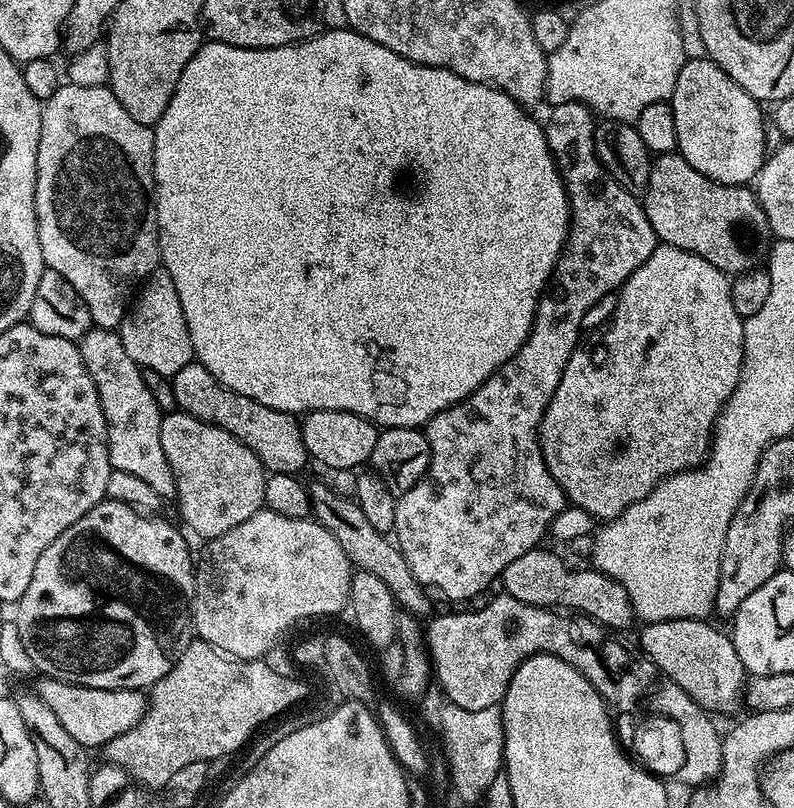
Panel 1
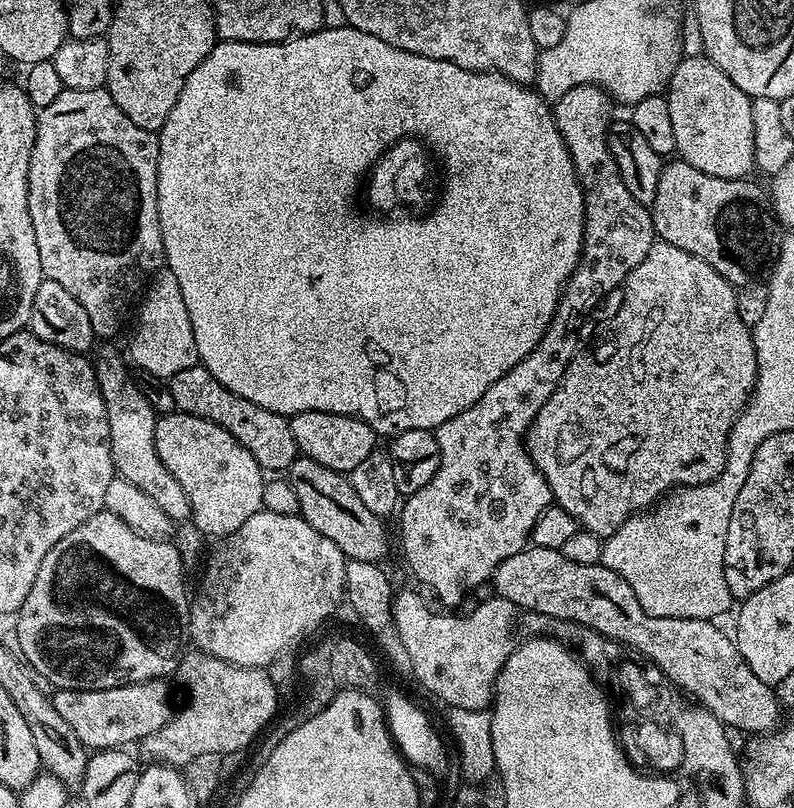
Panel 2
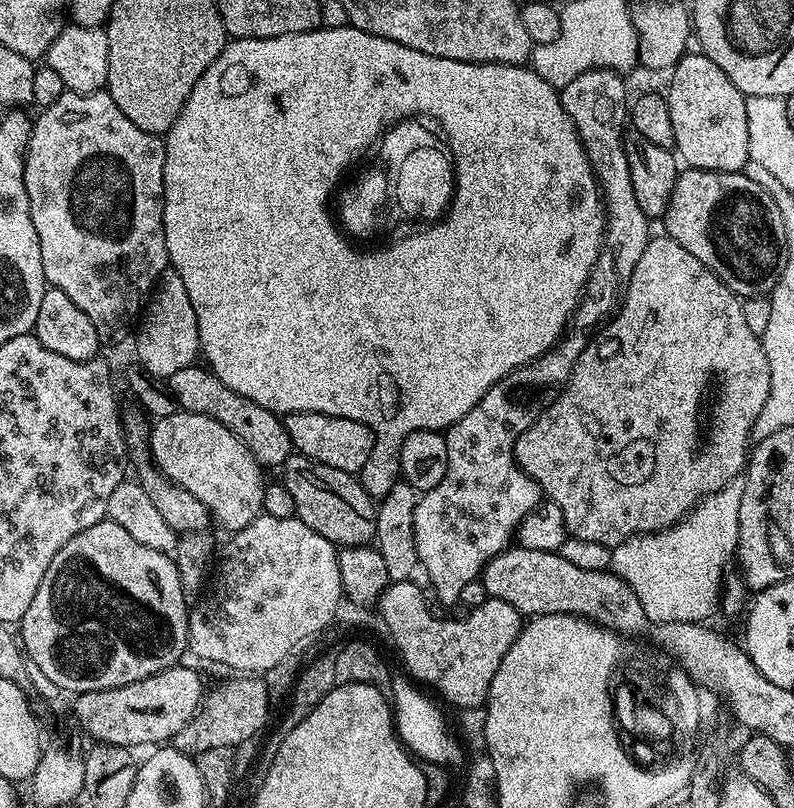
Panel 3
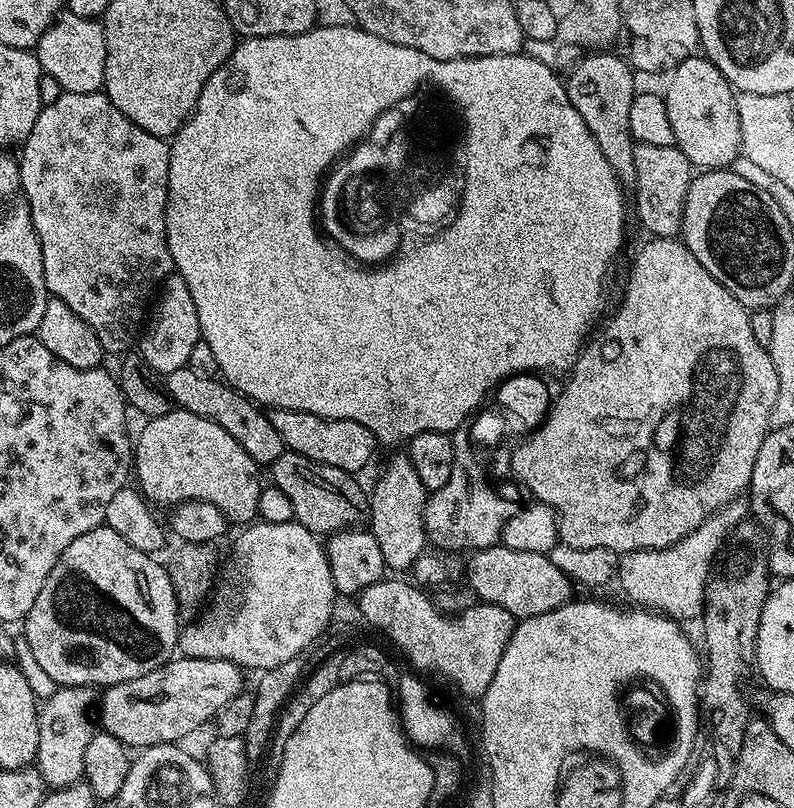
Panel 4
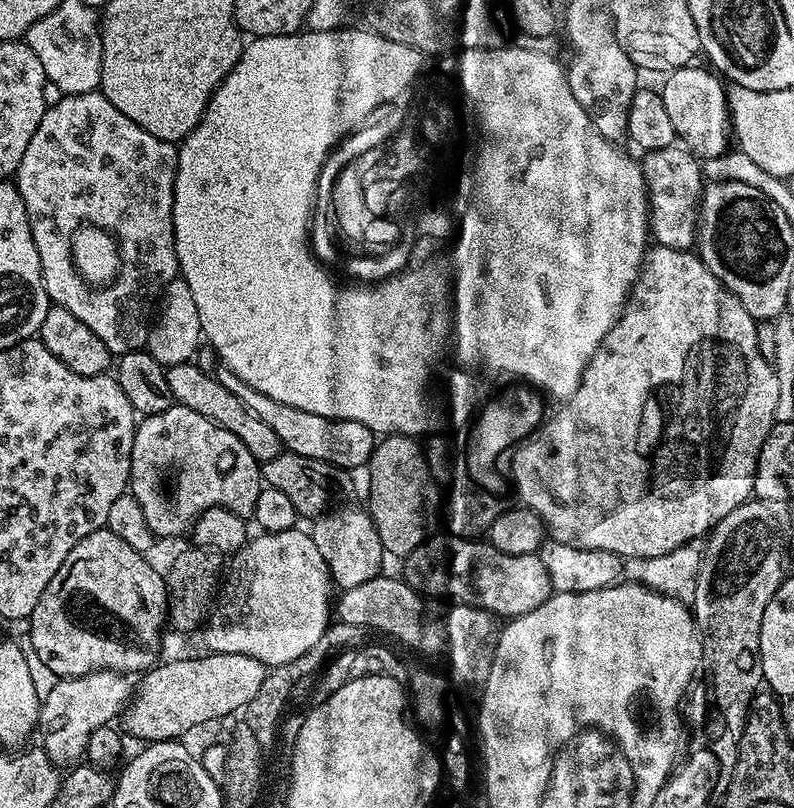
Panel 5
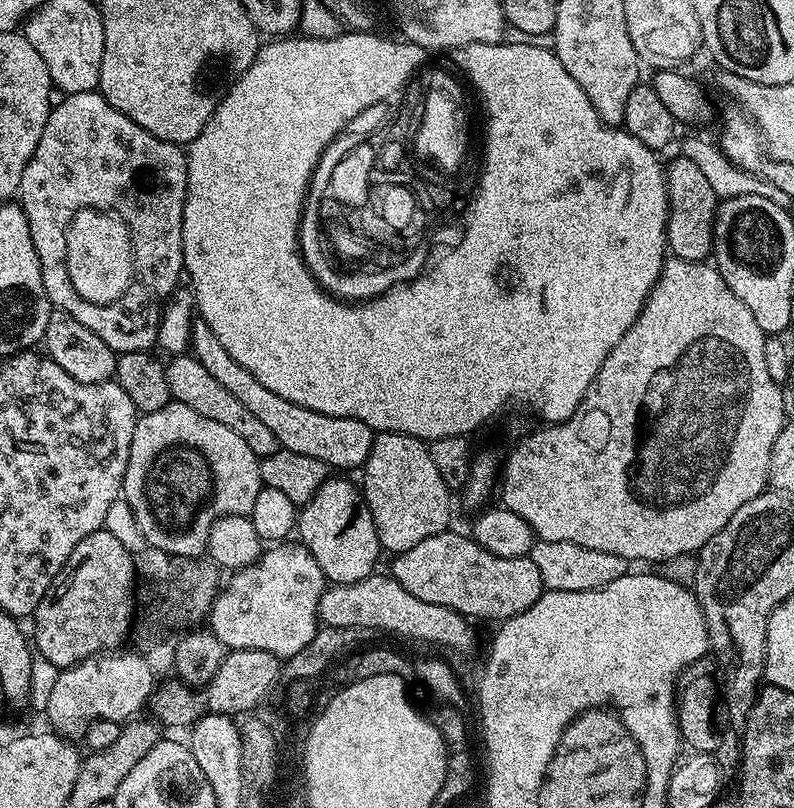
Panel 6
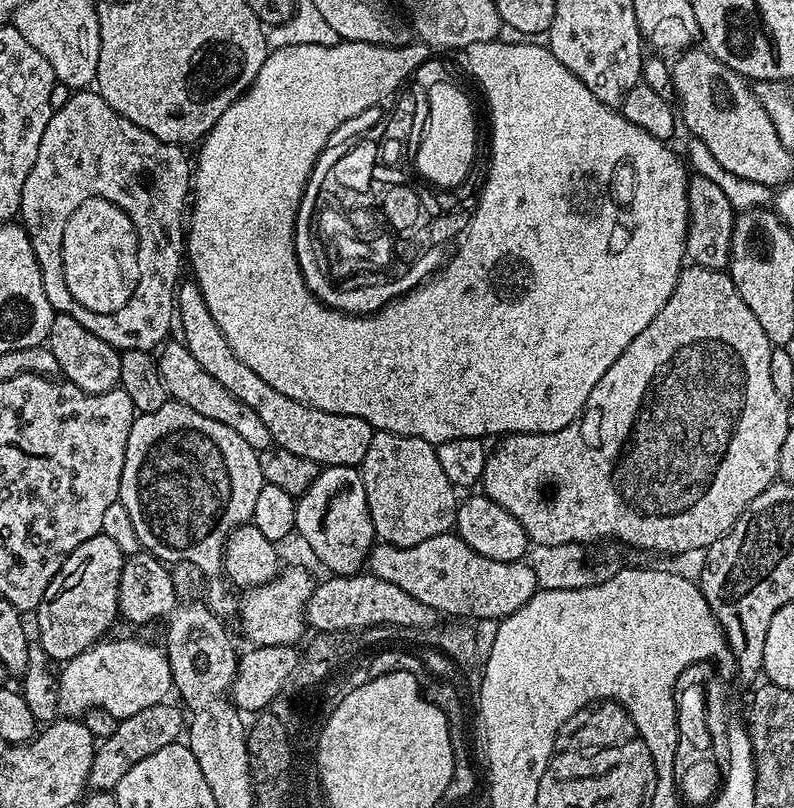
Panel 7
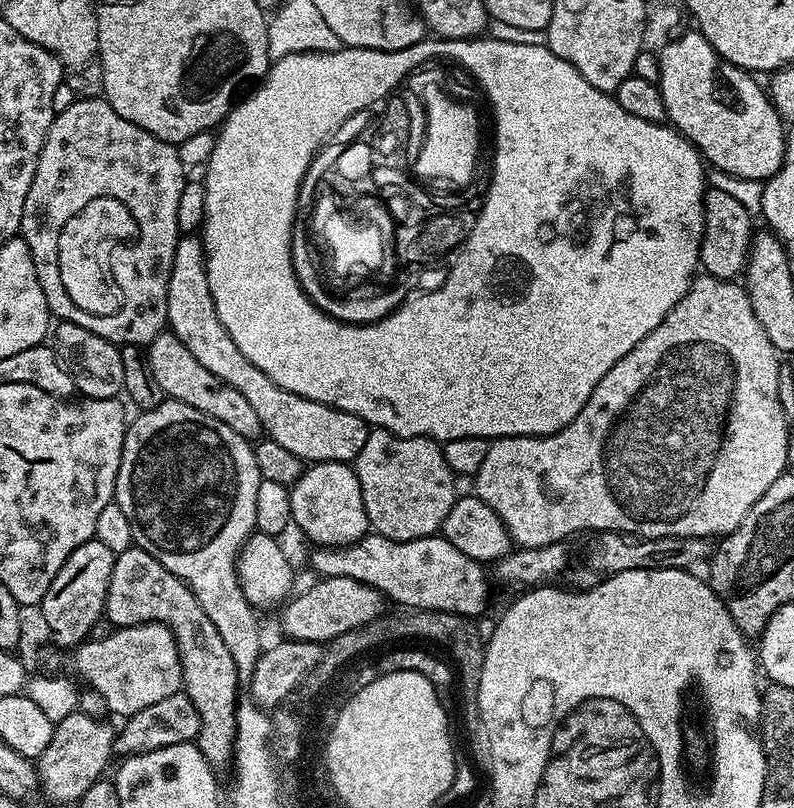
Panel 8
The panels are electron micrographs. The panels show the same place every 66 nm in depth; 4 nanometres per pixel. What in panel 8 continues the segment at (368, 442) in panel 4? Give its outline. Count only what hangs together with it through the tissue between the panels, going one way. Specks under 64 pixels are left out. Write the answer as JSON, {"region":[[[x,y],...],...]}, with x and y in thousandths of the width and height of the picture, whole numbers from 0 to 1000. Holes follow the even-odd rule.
{"region":[[[228,291],[224,304],[219,309],[219,329],[212,350],[209,369],[212,385],[210,405],[270,463],[270,468],[280,468],[285,478],[295,478],[300,488],[310,491],[315,504],[325,511],[331,538],[336,543],[350,547],[365,562],[375,562],[384,572],[404,574],[406,572],[426,572],[437,574],[447,571],[448,563],[461,552],[461,542],[466,526],[445,510],[426,507],[411,502],[406,498],[390,498],[390,493],[380,493],[375,488],[365,488],[365,483],[355,483],[350,473],[340,473],[300,428],[295,428],[295,418],[285,413],[285,403],[275,394],[275,384],[270,384],[270,369],[264,369],[264,349],[259,344],[257,328],[257,298],[251,291]]]}

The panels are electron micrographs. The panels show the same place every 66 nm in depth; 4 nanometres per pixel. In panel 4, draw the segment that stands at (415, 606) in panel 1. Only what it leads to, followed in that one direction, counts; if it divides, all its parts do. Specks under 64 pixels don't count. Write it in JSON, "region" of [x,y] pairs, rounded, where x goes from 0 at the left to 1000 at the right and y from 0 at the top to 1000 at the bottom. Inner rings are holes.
{"region":[[[361,557],[340,575],[340,584],[341,598],[353,604],[360,616],[365,616],[373,647],[385,651],[385,656],[397,658],[399,663],[408,666],[417,660],[453,653],[465,647],[466,614],[445,585],[426,582],[426,577],[411,577],[390,567],[380,567],[380,562]]]}

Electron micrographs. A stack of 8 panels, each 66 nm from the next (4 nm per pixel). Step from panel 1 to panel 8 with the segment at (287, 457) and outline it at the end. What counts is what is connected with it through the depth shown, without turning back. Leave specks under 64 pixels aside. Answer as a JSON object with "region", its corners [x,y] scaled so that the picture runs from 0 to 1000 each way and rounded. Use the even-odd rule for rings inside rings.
{"region":[[[214,408],[202,411],[188,426],[184,427],[184,444],[186,457],[199,473],[203,486],[213,495],[234,498],[234,502],[244,502],[244,507],[254,507],[254,512],[264,512],[264,517],[275,517],[280,527],[290,527],[295,537],[300,537],[306,545],[321,547],[329,543],[330,531],[325,522],[325,511],[310,498],[306,488],[300,488],[295,478],[285,478],[280,468],[270,468],[229,423]]]}

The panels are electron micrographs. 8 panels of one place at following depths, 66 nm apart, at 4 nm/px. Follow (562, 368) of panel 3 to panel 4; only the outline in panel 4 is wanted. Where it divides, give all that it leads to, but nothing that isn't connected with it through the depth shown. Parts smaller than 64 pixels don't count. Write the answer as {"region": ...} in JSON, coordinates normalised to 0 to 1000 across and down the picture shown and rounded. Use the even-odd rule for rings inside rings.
{"region":[[[771,67],[737,68],[741,71],[722,87],[720,95],[714,95],[713,108],[723,136],[728,136],[728,141],[733,141],[743,166],[748,166],[748,176],[753,176],[753,186],[758,186],[758,191],[768,200],[782,229],[796,230],[801,226],[801,217],[798,215],[798,175],[793,166],[793,126],[804,113],[800,99],[802,95],[798,93],[797,83],[785,68],[782,71],[766,68]]]}

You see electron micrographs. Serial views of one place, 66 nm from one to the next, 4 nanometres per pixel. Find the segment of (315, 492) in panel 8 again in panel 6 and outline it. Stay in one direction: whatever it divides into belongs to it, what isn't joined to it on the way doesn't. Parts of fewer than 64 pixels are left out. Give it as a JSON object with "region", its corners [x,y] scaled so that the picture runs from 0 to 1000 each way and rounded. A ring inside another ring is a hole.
{"region":[[[416,592],[398,608],[395,616],[377,630],[375,663],[401,700],[406,700],[414,724],[456,720],[475,707],[474,697],[481,689],[466,626],[458,619],[457,608],[438,594]]]}

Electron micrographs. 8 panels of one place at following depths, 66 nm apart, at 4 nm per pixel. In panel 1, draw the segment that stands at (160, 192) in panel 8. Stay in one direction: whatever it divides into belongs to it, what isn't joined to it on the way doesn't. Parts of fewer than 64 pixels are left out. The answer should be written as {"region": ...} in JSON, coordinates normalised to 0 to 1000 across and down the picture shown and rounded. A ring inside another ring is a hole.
{"region":[[[77,103],[76,110],[53,129],[53,166],[48,171],[48,200],[45,202],[45,239],[43,240],[43,255],[45,256],[45,274],[48,275],[48,300],[53,304],[53,319],[55,330],[78,339],[93,359],[98,359],[98,369],[108,374],[108,384],[113,384],[113,394],[122,406],[150,407],[156,396],[156,390],[176,355],[186,340],[203,330],[202,324],[202,286],[196,278],[196,249],[194,239],[194,162],[188,155],[179,151],[169,151],[159,136],[154,136],[154,126],[144,121],[141,110],[132,106],[93,106]]]}

